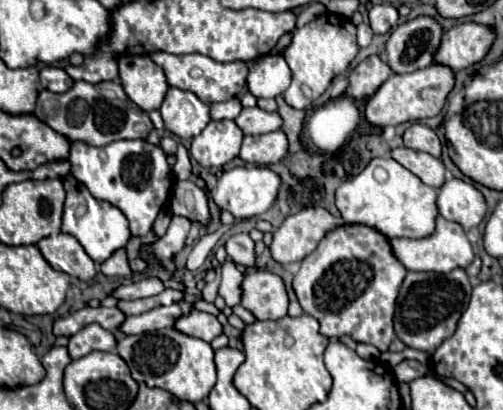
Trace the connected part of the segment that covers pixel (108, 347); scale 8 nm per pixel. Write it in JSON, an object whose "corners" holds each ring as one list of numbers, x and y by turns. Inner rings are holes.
{"corners":[[89,324,69,338,67,348,69,348,71,358,83,358,85,354,95,352,95,350,113,352,117,348,117,340,109,330,105,330,97,324]]}

